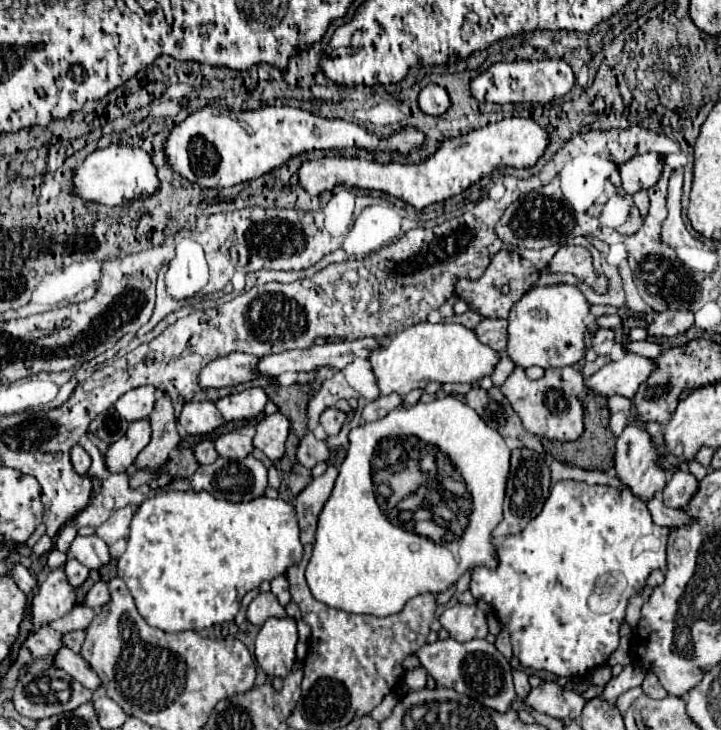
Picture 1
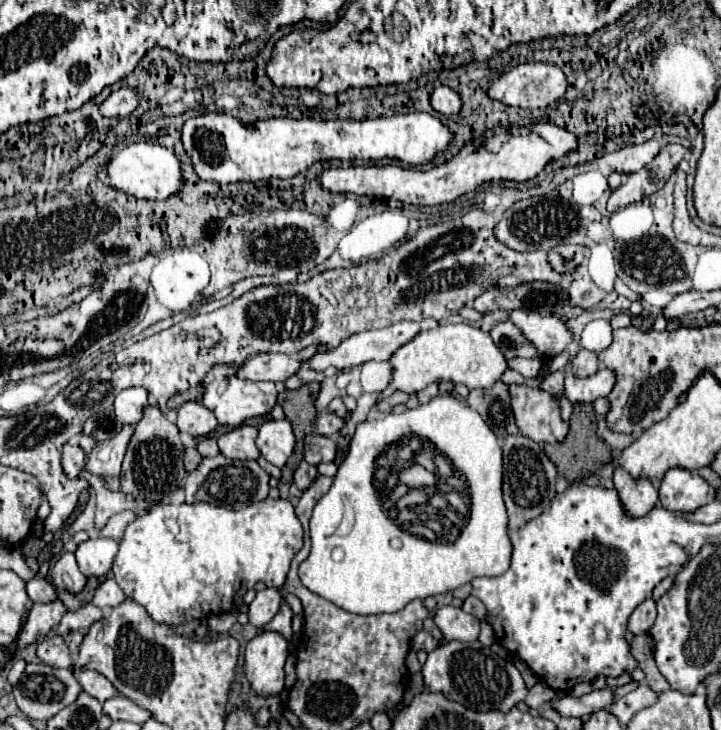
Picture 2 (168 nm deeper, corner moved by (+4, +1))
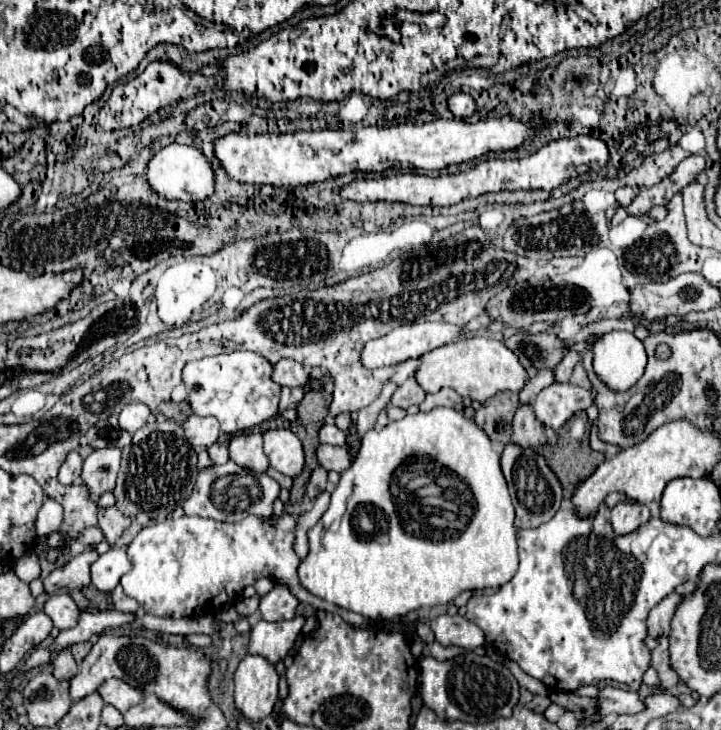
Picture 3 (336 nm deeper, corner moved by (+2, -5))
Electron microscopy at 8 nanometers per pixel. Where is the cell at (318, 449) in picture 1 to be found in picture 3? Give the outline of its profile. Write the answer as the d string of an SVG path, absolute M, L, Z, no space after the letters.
M319 445L317 447L317 459L319 465L325 467L327 471L337 471L343 473L351 467L351 457L347 447L333 447L333 445Z

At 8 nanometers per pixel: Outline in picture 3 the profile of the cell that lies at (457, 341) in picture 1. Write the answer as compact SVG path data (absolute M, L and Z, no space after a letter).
M471 337L467 341L443 345L423 355L415 377L427 393L437 393L443 387L451 387L461 397L471 397L473 401L483 403L499 391L519 393L525 387L527 371L521 365L519 357L511 349L507 349L501 341L489 337Z

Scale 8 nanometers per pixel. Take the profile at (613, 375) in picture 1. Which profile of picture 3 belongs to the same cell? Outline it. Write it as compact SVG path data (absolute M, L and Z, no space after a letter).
M553 383L537 395L533 413L537 421L557 431L573 413L587 409L591 403L591 391L571 383Z

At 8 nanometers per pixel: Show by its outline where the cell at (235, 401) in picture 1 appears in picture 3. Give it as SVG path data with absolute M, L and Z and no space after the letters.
M233 351L233 353L221 353L215 357L203 357L199 361L191 361L183 367L183 383L187 389L187 403L195 415L201 415L201 417L213 415L219 419L223 433L235 435L239 431L251 429L251 427L277 415L281 385L277 385L271 379L271 373L273 373L273 365L255 351Z

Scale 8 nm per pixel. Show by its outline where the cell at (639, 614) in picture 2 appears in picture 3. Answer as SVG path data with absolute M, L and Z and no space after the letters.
M671 593L667 599L663 599L651 613L647 619L647 629L649 629L649 637L659 639L661 635L669 635L671 631L671 619L675 615L677 605L685 599L685 595L679 593Z

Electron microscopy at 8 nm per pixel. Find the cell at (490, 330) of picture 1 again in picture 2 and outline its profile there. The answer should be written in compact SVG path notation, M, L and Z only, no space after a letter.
M501 321L489 331L493 343L501 349L501 353L511 359L511 357L537 357L533 353L533 345L521 337L521 331L511 323L511 321Z

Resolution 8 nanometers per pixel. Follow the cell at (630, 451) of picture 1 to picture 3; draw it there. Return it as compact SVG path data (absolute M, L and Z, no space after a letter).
M619 503L611 509L609 521L617 535L627 535L649 521L649 509L641 503Z

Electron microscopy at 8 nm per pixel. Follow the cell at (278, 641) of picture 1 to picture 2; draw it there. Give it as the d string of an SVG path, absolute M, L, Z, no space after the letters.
M261 631L245 647L245 673L251 683L251 689L259 695L277 695L283 691L285 681L285 659L287 659L287 641L277 631Z

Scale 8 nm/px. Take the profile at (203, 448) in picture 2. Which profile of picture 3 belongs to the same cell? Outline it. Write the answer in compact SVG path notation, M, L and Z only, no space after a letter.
M215 443L215 445L211 445L211 447L209 447L209 455L211 455L213 463L217 463L217 465L221 465L221 463L227 463L227 461L229 461L227 447L225 447L225 445L219 445L219 443Z

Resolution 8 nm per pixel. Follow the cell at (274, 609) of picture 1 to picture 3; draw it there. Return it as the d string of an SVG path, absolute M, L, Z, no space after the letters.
M275 585L273 591L269 591L259 605L259 611L263 619L267 621L283 621L293 619L297 615L299 599L289 591L285 585Z

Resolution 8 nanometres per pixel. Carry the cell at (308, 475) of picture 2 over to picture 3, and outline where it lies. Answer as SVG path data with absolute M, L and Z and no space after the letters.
M317 467L311 475L311 481L307 485L307 497L315 499L319 493L323 493L327 487L327 471L323 467Z

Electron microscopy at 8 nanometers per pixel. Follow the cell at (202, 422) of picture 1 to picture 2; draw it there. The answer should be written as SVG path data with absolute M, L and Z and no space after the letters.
M191 401L179 409L177 427L181 433L189 433L193 437L203 437L203 435L215 431L217 419L205 405Z

